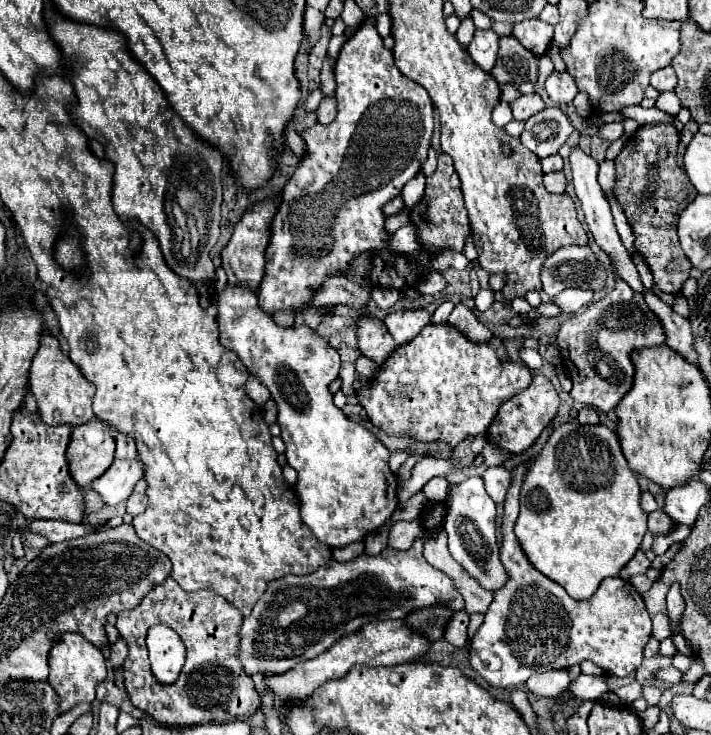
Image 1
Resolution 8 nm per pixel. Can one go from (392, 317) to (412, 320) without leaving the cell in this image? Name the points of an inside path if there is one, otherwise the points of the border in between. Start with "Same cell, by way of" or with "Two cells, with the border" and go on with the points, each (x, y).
Same cell, by way of (406, 321)

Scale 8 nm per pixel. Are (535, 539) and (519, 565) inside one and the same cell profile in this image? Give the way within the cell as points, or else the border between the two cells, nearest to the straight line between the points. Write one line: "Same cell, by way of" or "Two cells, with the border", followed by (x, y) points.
Two cells, with the border (515, 534), (523, 554), (533, 565), (533, 568), (539, 570), (541, 574), (550, 578), (553, 582), (560, 584), (567, 593)

